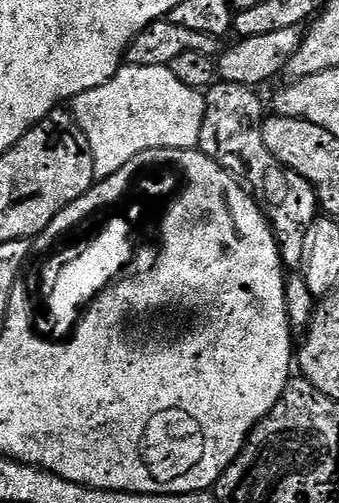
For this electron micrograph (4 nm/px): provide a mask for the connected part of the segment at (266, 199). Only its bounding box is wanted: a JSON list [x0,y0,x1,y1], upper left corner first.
[202,82,322,234]

